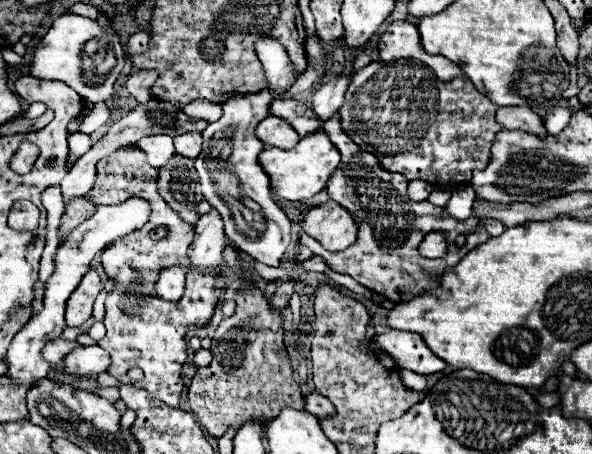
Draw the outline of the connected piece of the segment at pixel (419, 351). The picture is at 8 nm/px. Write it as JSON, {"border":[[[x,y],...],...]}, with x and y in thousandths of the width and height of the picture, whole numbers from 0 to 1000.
{"border":[[[655,727],[652,736],[635,740],[632,749],[659,784],[666,784],[666,797],[682,815],[696,815],[703,824],[723,828],[747,819],[753,811],[753,797],[740,793],[740,784],[733,784],[726,767],[720,767],[716,749],[699,731]]]}

